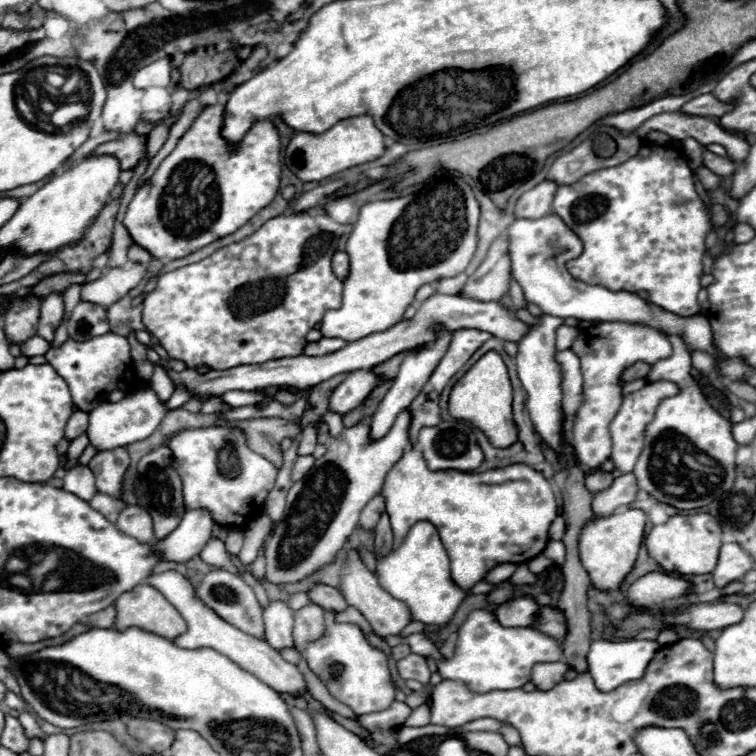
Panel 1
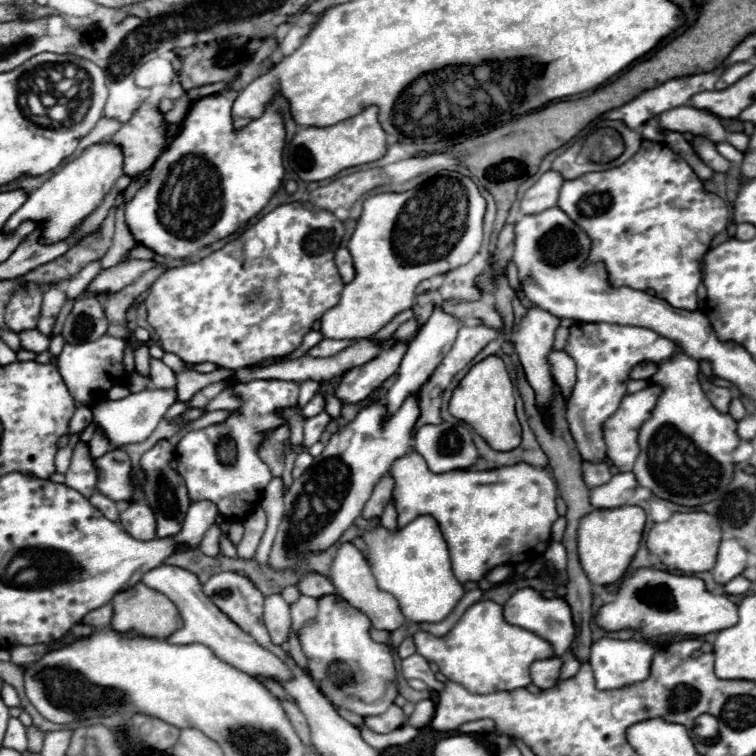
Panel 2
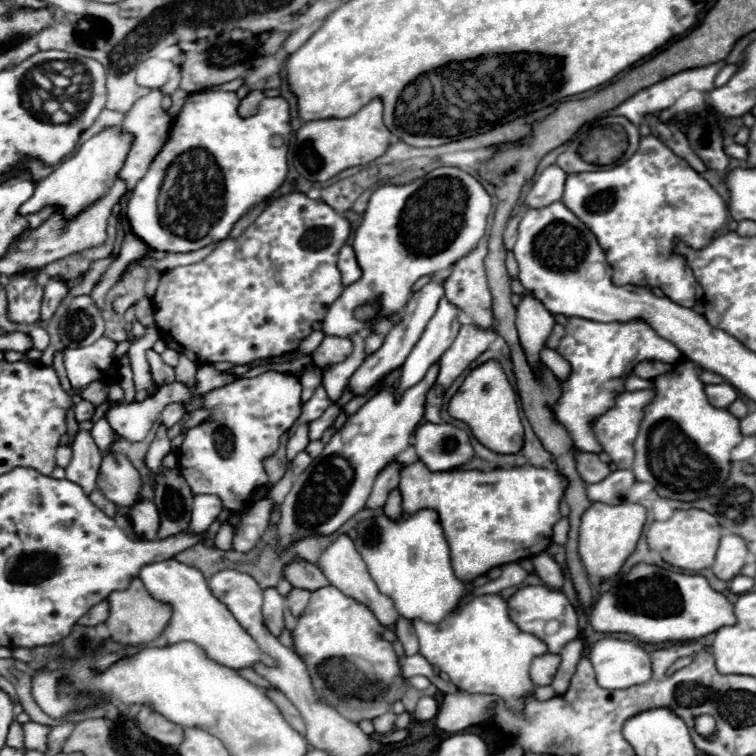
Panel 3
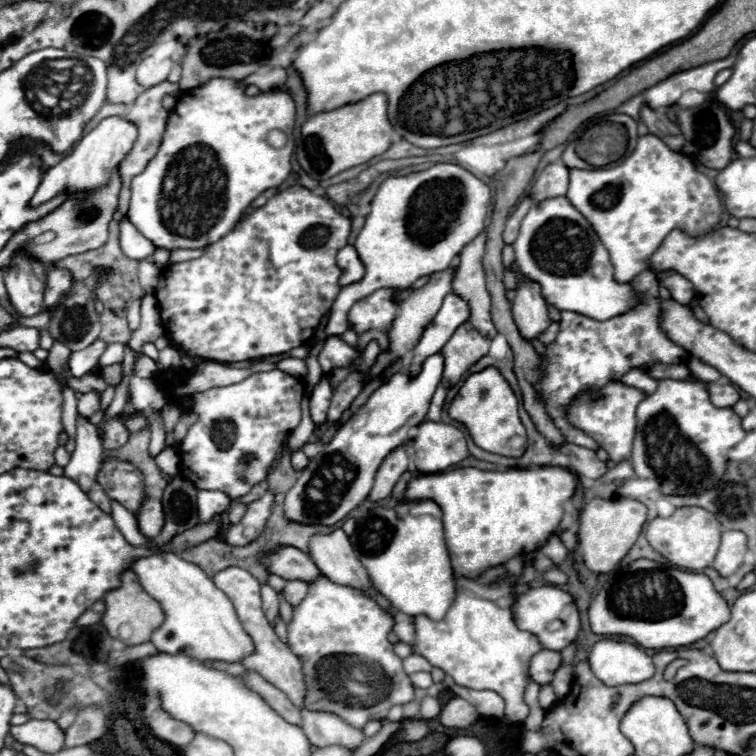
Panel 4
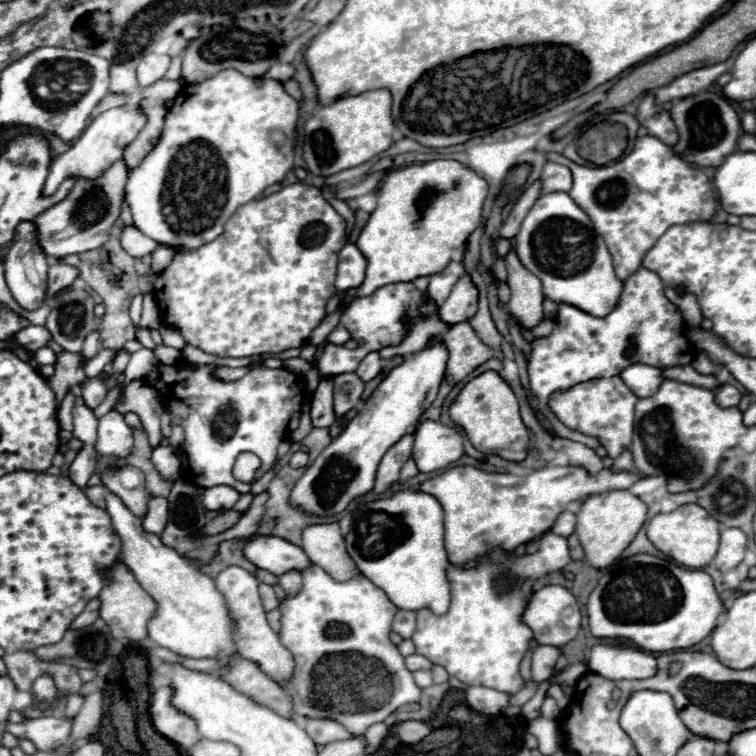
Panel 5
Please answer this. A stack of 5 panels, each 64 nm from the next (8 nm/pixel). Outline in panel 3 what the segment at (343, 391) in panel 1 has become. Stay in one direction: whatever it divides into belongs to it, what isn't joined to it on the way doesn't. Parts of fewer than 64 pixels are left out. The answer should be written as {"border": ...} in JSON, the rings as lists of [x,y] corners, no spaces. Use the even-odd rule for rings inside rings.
{"border":[[[430,282],[430,284],[426,284],[422,290],[418,290],[418,292],[412,294],[412,298],[410,298],[410,302],[406,304],[406,308],[398,312],[398,314],[402,316],[400,324],[396,324],[396,326],[388,332],[388,336],[386,336],[382,348],[376,350],[374,354],[366,356],[366,360],[360,364],[360,368],[348,378],[346,388],[348,388],[354,396],[366,394],[366,392],[368,392],[372,386],[376,386],[384,376],[388,376],[392,370],[396,370],[396,368],[400,368],[400,366],[404,364],[404,360],[406,360],[406,356],[410,354],[412,346],[418,342],[418,338],[420,338],[420,334],[424,332],[428,320],[430,320],[432,314],[436,312],[436,306],[438,306],[442,294],[444,294],[444,288],[442,288],[442,284],[438,284],[438,282]]]}

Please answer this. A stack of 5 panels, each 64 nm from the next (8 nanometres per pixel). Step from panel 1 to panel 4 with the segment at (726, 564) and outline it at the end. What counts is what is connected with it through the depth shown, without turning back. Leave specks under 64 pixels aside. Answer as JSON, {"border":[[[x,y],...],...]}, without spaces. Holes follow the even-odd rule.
{"border":[[[724,532],[712,568],[720,576],[732,576],[744,562],[746,550],[746,536],[742,532]]]}

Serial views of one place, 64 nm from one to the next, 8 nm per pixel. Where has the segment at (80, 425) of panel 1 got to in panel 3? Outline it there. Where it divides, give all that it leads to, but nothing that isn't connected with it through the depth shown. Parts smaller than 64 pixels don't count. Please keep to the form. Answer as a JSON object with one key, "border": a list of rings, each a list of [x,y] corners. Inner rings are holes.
{"border":[[[80,400],[76,406],[74,406],[74,416],[76,416],[76,422],[88,422],[94,414],[94,406],[86,400]]]}

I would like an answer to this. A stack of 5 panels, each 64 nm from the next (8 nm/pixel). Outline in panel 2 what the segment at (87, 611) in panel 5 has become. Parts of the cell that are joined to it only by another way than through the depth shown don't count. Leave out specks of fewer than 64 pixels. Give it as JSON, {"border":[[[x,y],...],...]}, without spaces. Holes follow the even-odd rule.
{"border":[[[106,604],[104,608],[96,608],[96,612],[88,612],[88,616],[84,616],[84,624],[90,624],[94,628],[106,628],[110,626],[112,614],[112,604]]]}

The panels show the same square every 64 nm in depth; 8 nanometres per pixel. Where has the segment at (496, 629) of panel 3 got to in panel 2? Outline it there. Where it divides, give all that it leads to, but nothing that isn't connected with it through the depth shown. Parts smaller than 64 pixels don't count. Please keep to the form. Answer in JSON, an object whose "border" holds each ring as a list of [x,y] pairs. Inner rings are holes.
{"border":[[[490,600],[472,604],[456,622],[456,626],[442,638],[436,638],[428,632],[416,632],[412,636],[416,652],[428,662],[434,662],[448,680],[462,684],[468,688],[468,692],[474,694],[490,694],[498,690],[516,690],[528,686],[530,664],[556,656],[554,648],[538,634],[520,626],[506,624],[500,608],[502,606]]]}

